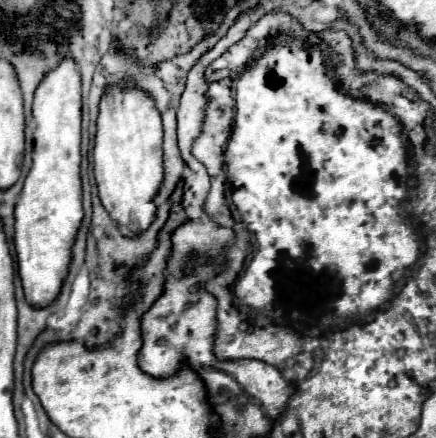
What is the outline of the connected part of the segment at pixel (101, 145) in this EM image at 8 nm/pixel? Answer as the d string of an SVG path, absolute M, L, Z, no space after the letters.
M132 76L110 84L100 100L98 132L94 140L94 176L98 194L124 234L140 234L154 220L152 198L164 178L162 170L162 118L154 98L136 86Z

